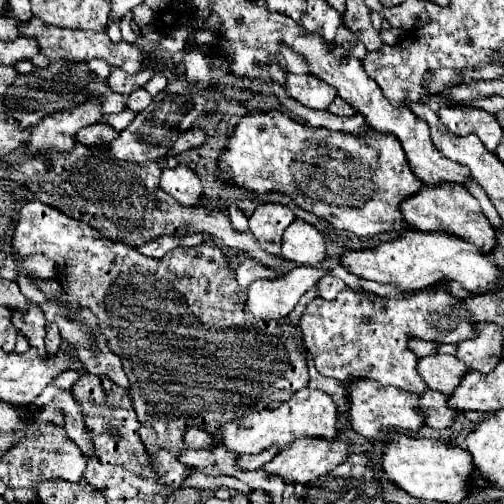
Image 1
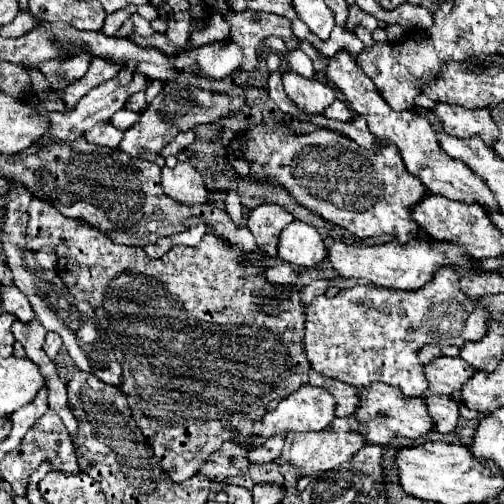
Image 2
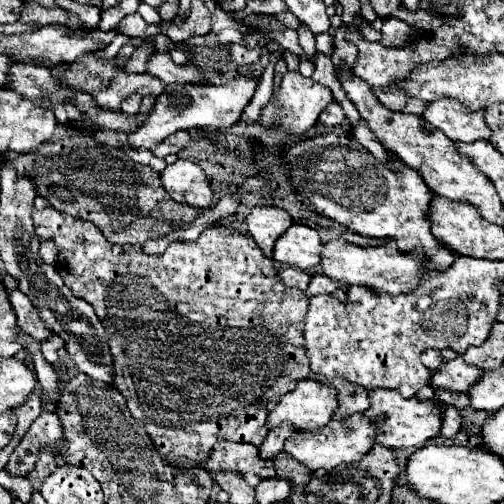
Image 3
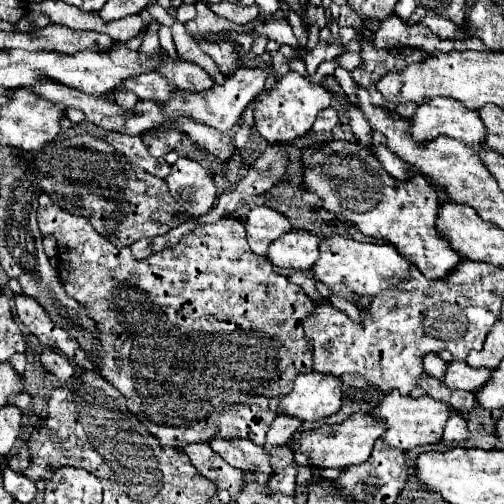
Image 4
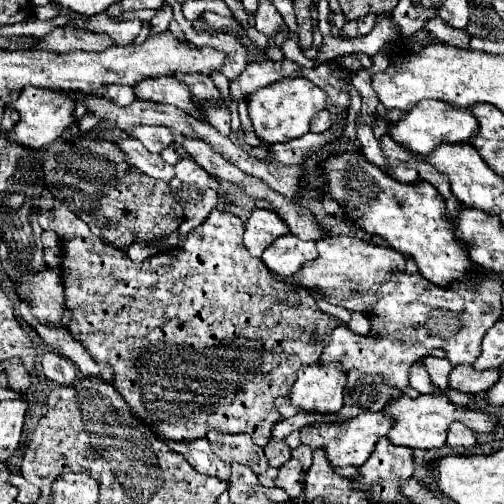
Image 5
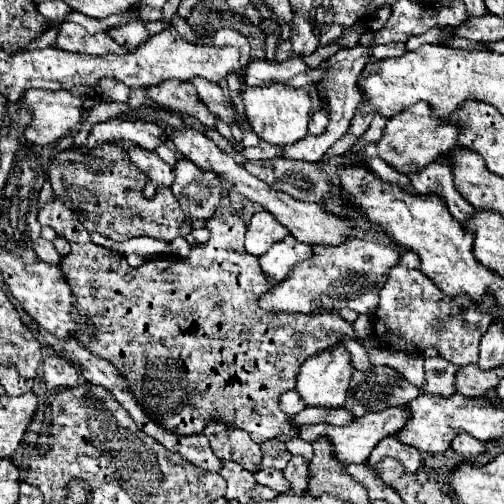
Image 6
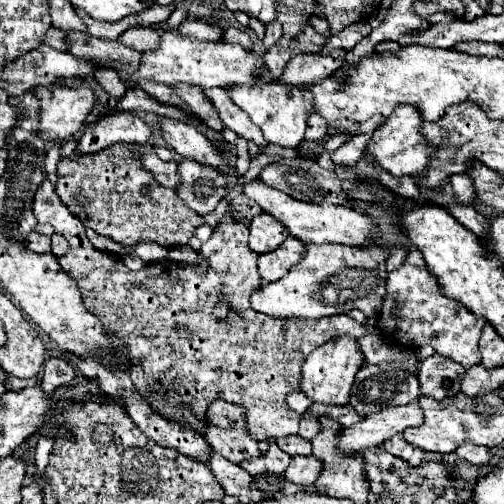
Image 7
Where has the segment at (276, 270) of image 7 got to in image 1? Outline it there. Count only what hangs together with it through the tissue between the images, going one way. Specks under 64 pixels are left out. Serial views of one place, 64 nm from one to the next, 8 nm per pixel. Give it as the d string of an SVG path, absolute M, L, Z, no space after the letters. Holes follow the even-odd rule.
M294 220L282 236L282 256L298 266L318 266L326 258L324 236L304 220Z

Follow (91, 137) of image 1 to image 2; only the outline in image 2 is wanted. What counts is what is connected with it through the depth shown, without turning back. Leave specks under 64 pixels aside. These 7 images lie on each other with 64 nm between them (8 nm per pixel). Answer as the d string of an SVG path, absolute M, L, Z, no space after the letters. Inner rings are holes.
M110 122L104 124L96 124L94 130L86 132L84 138L92 144L100 144L100 146L108 146L108 148L118 148L120 140L122 140L122 132L118 128L114 128Z

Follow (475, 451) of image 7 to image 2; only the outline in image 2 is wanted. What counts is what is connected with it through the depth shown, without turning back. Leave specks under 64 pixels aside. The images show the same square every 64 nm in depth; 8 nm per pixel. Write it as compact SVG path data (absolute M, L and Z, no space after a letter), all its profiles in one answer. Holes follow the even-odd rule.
M430 396L426 398L434 428L442 434L452 434L458 424L458 404L448 396Z

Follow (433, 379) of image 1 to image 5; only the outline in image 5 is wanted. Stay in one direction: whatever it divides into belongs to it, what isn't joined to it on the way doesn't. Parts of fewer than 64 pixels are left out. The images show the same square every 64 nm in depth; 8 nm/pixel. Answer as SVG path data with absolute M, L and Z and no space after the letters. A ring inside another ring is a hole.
M462 364L462 366L454 366L452 376L450 376L450 386L464 394L480 394L480 392L486 392L488 388L492 388L492 384L498 378L500 378L498 368L478 372L472 366Z

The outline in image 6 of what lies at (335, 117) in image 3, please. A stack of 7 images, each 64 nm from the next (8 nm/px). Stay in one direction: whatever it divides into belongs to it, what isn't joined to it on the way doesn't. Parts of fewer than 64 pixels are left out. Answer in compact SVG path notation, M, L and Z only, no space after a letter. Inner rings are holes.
M324 110L314 112L314 114L312 114L312 120L310 120L310 124L308 124L310 134L312 134L312 136L318 136L318 134L322 134L322 132L326 130L326 126L328 126L328 112L324 112Z

